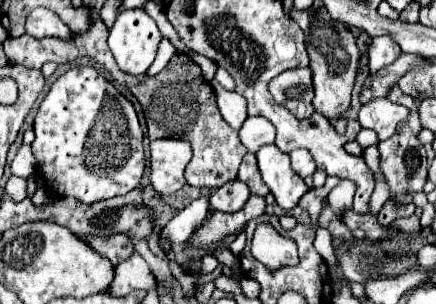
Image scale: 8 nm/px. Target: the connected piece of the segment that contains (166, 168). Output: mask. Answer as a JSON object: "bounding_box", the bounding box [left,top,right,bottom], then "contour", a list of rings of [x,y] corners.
{"bounding_box":[150,138,192,196],"contour":[[[180,138],[154,140],[150,142],[150,154],[152,154],[150,182],[154,190],[158,190],[162,196],[180,190],[186,184],[184,170],[192,158],[190,144],[186,144]]]}

